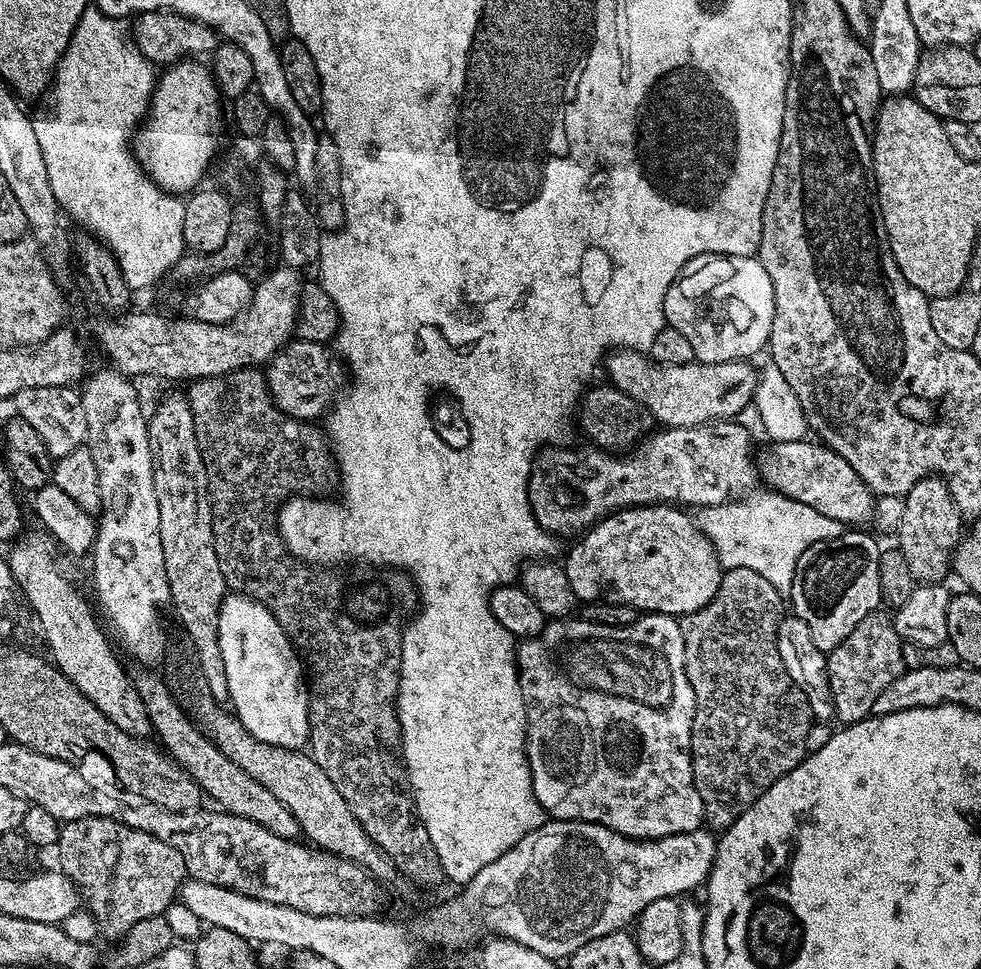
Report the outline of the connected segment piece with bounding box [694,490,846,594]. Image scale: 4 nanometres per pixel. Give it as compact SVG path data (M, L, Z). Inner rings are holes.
M760 491L730 500L727 504L701 507L694 519L714 546L721 569L754 570L754 574L762 574L762 578L766 578L774 590L788 594L792 590L796 563L804 551L814 546L814 542L841 536L846 528L836 520L826 518L826 514L786 498L781 492Z

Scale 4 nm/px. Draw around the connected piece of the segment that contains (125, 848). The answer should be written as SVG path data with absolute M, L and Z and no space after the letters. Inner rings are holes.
M105 816L67 821L54 852L60 855L59 871L76 885L83 907L92 911L108 942L120 940L136 922L164 914L188 876L182 854L170 842Z

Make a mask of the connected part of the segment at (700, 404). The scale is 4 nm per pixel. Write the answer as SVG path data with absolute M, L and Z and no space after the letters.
M618 348L609 351L606 357L608 376L612 387L625 392L630 398L639 400L644 411L648 412L657 425L670 428L689 428L707 424L710 420L731 420L739 417L744 407L753 403L756 394L757 369L751 368L748 360L731 360L717 364L693 362L682 366L666 366L653 362L643 351L635 348Z

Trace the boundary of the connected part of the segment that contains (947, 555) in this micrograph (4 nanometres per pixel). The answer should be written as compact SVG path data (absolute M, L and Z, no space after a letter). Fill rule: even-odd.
M927 476L918 481L903 497L904 509L898 527L898 547L905 556L906 566L914 581L938 584L947 581L954 568L956 546L962 539L962 517L946 482L938 476Z

